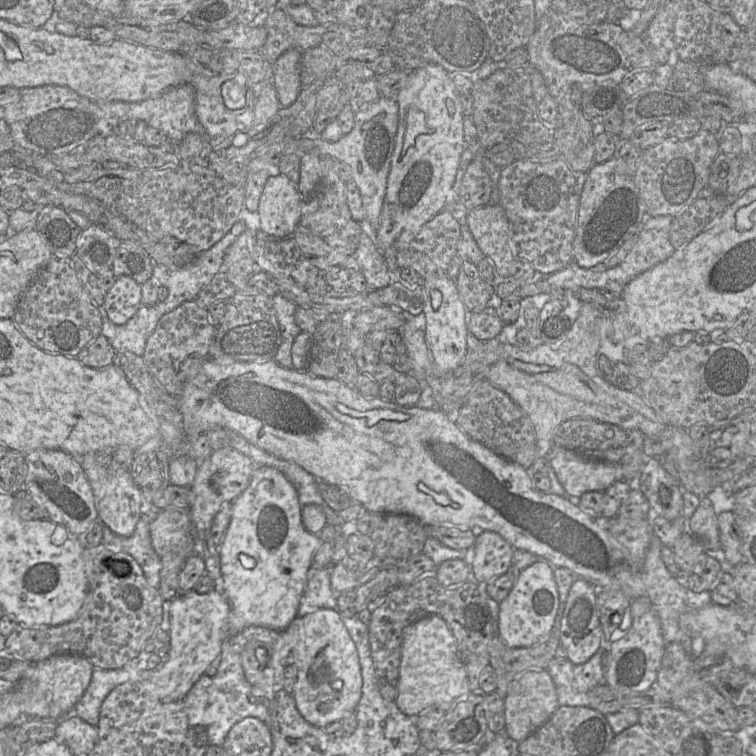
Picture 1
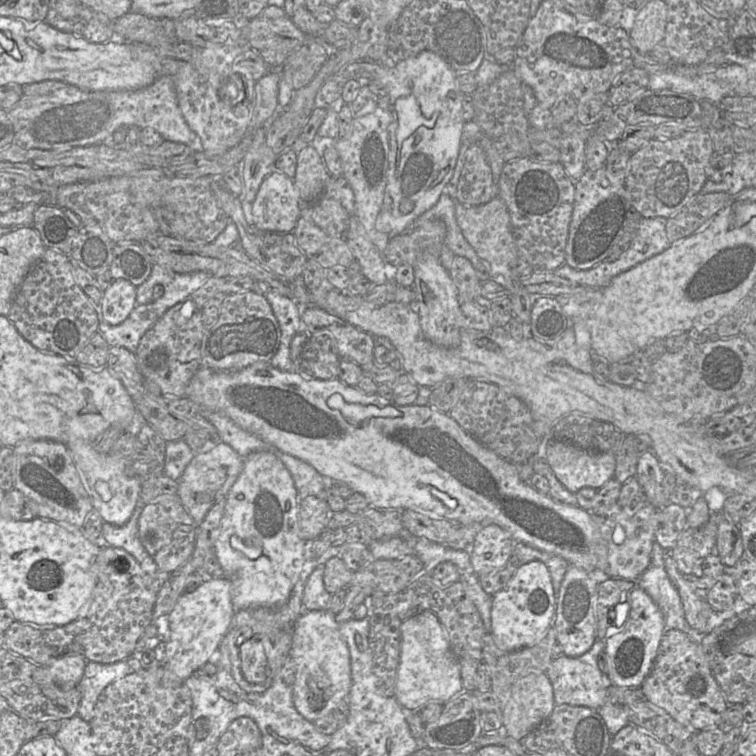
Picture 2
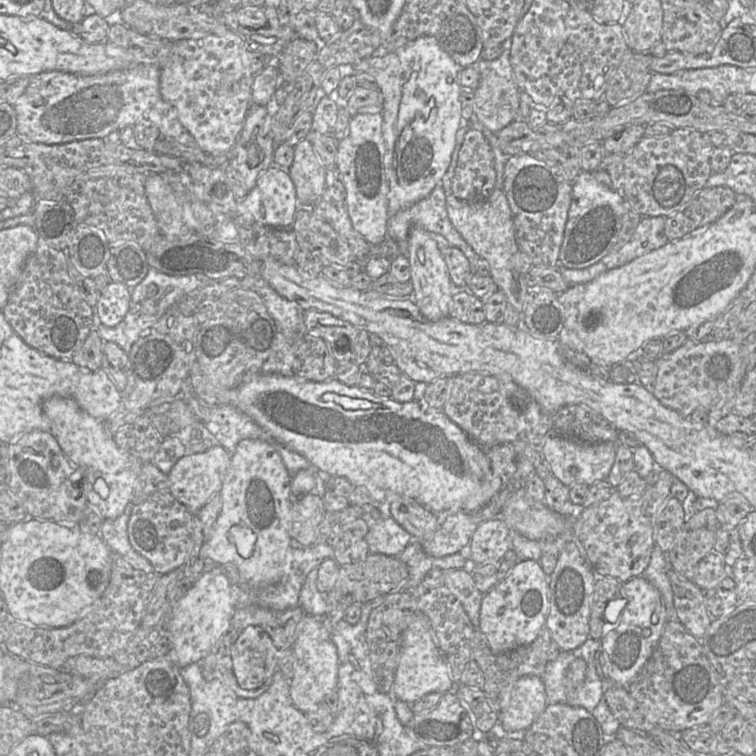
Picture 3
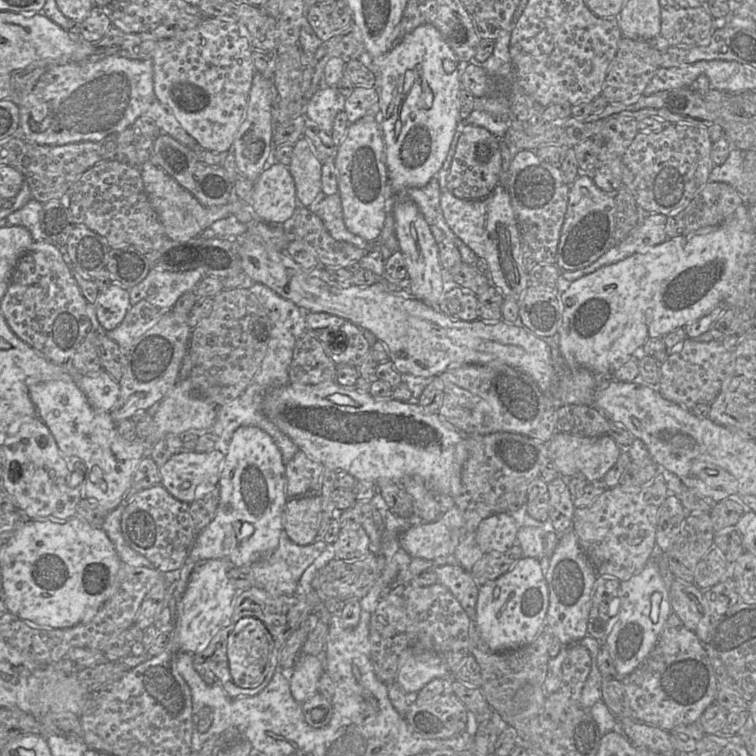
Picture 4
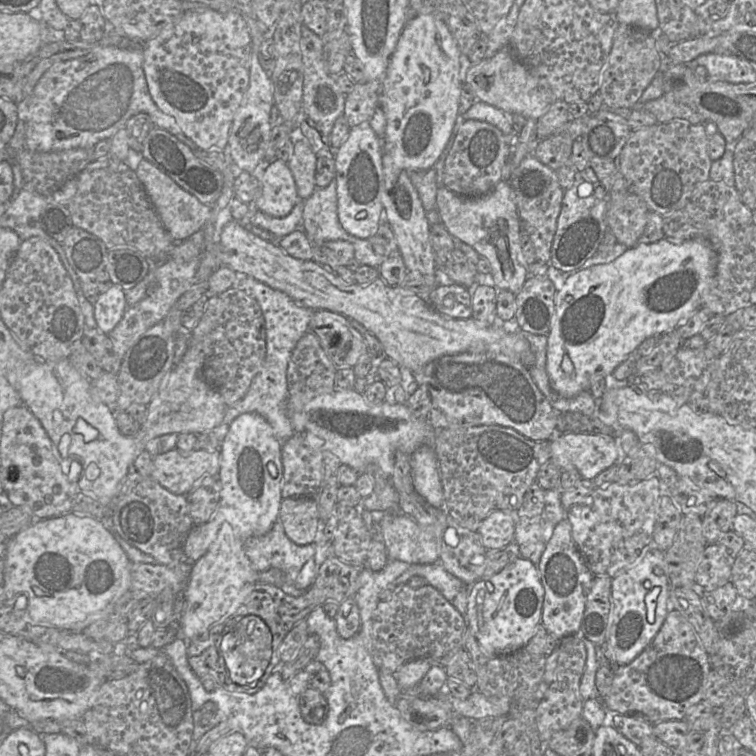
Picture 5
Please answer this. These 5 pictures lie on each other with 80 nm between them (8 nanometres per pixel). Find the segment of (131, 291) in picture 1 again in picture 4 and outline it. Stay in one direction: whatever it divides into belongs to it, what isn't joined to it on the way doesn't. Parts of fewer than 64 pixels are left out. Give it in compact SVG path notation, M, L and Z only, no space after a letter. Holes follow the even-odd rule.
M113 283L104 293L99 294L94 305L97 319L101 327L107 331L113 330L123 321L129 308L131 307L129 290Z

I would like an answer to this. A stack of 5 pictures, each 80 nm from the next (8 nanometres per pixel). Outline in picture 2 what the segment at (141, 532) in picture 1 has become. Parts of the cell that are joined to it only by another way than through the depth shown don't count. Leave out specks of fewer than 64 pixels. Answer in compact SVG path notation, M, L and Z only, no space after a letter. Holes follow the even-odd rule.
M138 500L132 516L125 525L115 526L104 522L101 543L127 551L136 559L143 571L152 577L159 577L156 563L146 551L138 536L138 519L144 506L145 504Z

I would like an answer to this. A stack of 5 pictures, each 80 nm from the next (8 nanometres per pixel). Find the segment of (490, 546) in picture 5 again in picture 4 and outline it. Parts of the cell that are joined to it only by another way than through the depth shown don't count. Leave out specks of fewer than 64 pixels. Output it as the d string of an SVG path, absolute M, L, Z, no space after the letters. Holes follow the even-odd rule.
M492 514L476 529L476 542L484 554L505 553L516 544L519 525L520 519L514 514Z

